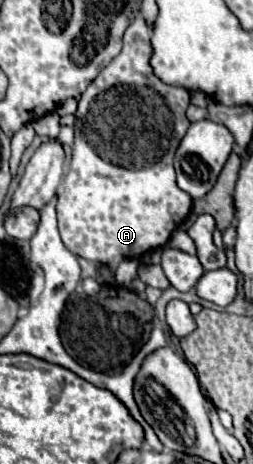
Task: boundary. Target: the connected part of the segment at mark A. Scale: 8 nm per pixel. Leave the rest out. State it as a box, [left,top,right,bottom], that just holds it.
[57,17,193,271]

